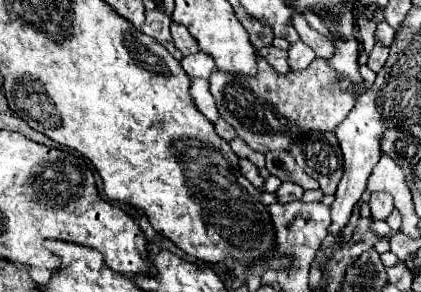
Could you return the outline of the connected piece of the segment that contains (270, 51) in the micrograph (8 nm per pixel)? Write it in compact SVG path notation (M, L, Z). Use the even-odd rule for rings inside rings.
M265 46L257 50L257 56L261 56L263 60L267 60L279 74L287 74L289 66L287 66L287 52L285 50L277 50L273 46Z

